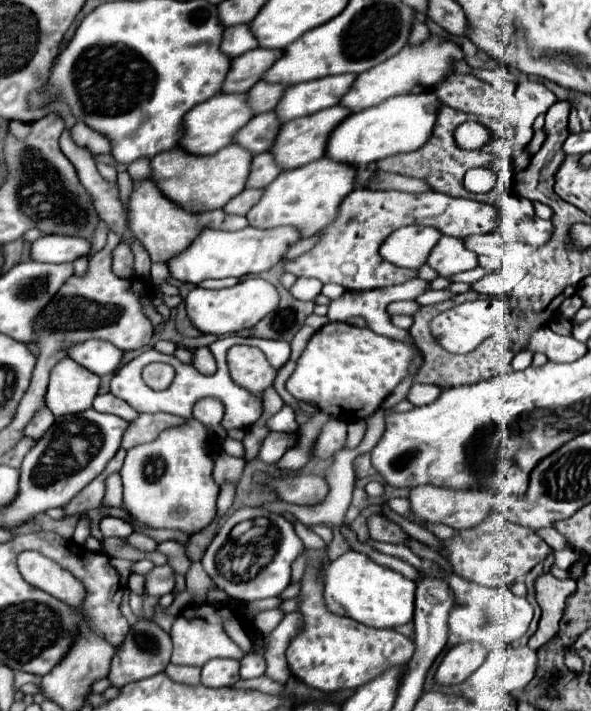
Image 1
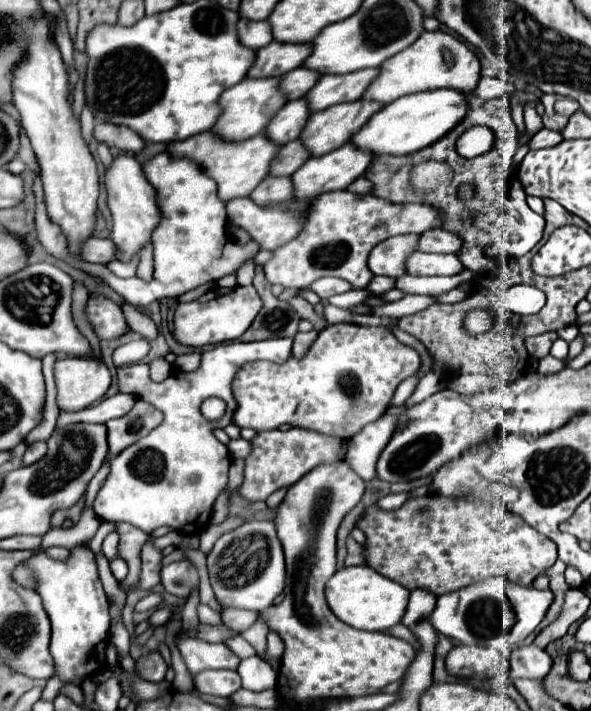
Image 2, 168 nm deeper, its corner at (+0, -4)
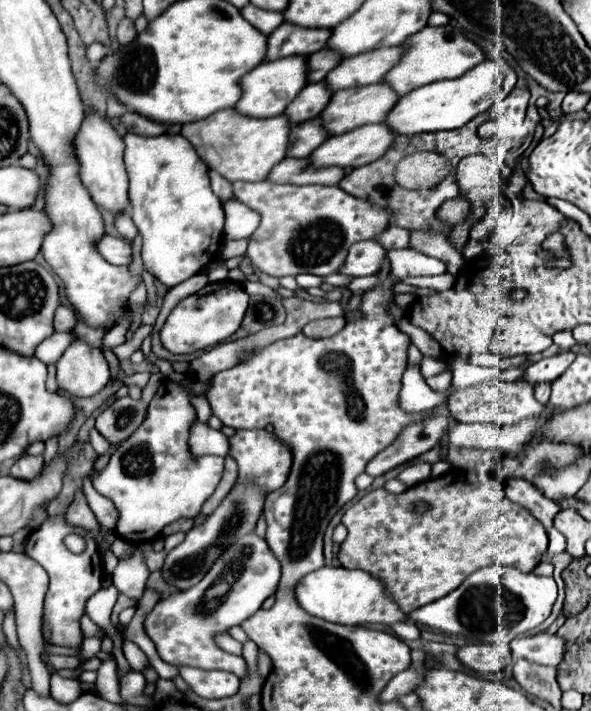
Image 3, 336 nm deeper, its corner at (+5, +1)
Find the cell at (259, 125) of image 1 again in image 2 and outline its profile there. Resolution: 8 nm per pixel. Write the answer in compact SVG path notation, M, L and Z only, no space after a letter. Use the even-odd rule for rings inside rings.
M305 98L293 100L285 108L281 108L281 114L277 114L269 122L269 126L265 128L265 134L273 142L283 146L299 138L301 130L305 128L305 118L309 118L309 110L305 110Z

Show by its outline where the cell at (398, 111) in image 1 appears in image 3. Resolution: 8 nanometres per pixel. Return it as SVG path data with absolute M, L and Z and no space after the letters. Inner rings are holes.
M484 59L480 65L476 65L458 79L434 81L402 95L382 123L394 135L418 135L430 131L458 129L460 125L466 125L470 119L474 119L478 113L502 101L514 89L514 85L516 73L506 61Z

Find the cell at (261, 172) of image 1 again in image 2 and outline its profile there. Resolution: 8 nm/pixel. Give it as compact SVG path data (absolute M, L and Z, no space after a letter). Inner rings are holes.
M293 140L281 146L277 158L271 162L271 176L291 176L309 160L309 152L301 146L301 140Z

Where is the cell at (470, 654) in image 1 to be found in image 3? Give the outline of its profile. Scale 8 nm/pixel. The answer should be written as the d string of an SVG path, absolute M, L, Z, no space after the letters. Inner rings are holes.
M468 643L456 651L456 657L462 665L482 675L502 671L504 667L510 665L510 649L492 643L480 643L480 645Z

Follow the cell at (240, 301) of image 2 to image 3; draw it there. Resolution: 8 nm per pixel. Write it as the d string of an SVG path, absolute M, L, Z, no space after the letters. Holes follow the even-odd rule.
M228 279L220 283L208 283L204 289L182 299L172 309L164 327L160 329L162 345L172 353L194 353L212 347L222 339L228 339L240 327L244 313L248 309L248 301L250 295L244 291L242 283L238 281Z

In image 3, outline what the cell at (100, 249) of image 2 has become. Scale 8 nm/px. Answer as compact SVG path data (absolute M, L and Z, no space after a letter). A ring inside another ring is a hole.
M104 235L104 237L98 241L96 249L98 249L98 253L100 253L106 261L110 261L110 263L114 263L114 265L130 265L132 249L130 249L130 245L128 245L124 239L120 239L120 237Z

